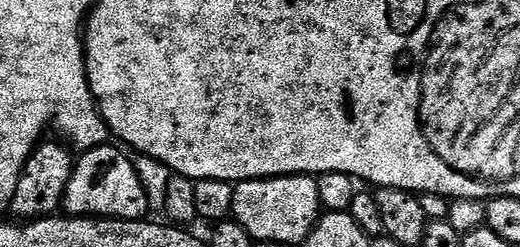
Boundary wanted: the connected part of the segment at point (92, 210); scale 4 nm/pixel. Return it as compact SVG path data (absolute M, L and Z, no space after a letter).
M106 142L97 148L82 151L76 157L71 182L65 191L64 211L70 216L144 220L151 212L149 195L135 170L132 159Z

